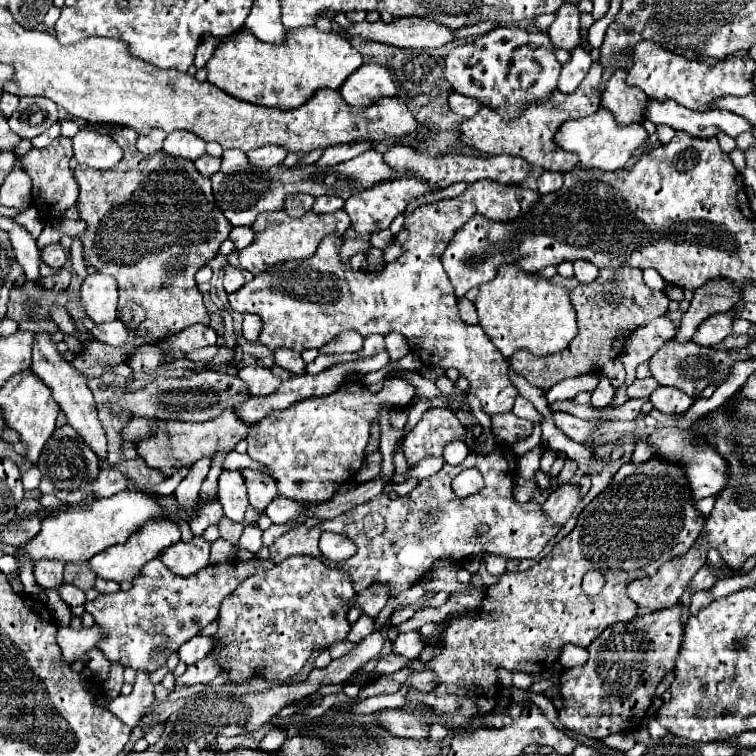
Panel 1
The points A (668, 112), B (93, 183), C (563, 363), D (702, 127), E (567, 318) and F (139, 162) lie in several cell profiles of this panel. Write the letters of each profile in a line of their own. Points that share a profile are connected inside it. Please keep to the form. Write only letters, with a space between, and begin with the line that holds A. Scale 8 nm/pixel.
A D
B F
C
E

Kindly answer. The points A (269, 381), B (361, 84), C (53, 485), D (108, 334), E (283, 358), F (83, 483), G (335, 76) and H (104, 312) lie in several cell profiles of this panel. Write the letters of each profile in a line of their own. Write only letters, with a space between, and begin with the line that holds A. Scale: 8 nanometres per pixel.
A
B
C F
D
E
G
H

